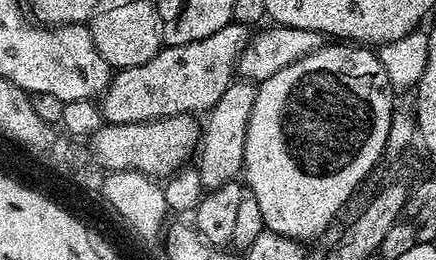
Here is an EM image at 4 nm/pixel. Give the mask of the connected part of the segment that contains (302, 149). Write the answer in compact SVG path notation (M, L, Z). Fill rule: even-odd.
M327 42L324 43L323 47L317 49L316 52L310 52L308 56L305 58L301 58L297 62L293 62L289 66L285 66L283 70L277 70L277 74L273 74L273 78L269 78L268 80L262 81L258 85L255 101L253 102L253 110L249 114L249 122L247 123L247 137L245 138L245 162L243 163L242 175L244 177L247 176L247 180L245 179L246 187L249 189L249 194L253 198L257 198L257 207L261 210L261 218L263 219L263 226L266 231L276 232L277 234L281 234L282 236L287 236L291 240L298 240L300 242L308 242L307 240L311 240L314 236L319 236L323 231L326 230L327 227L330 226L331 223L335 220L335 215L338 214L339 211L342 210L343 207L346 206L347 203L351 200L351 195L354 194L355 191L359 188L359 183L362 182L363 179L366 178L367 175L370 174L371 171L375 168L375 163L378 162L379 159L384 159L385 153L387 151L387 139L389 138L389 126L391 125L391 114L395 111L397 104L396 101L391 101L391 96L393 96L393 89L390 84L389 75L385 72L385 66L380 62L378 55L370 47L360 46L354 42Z

